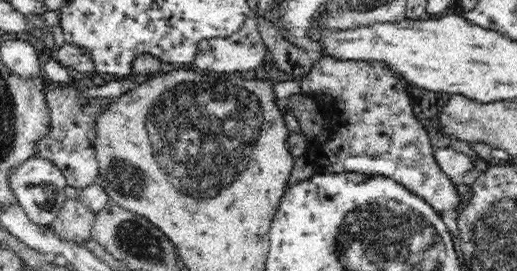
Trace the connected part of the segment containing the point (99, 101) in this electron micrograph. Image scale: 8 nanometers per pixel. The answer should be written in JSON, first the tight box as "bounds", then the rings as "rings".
{"bounds":[35,84,115,190],"rings":[[[44,84],[44,95],[47,97],[48,109],[52,123],[48,133],[41,137],[36,144],[35,156],[52,161],[63,172],[67,184],[77,190],[95,184],[99,172],[99,163],[96,159],[95,120],[105,106],[109,106],[115,98],[95,98],[88,102],[79,99],[78,89],[69,85]]]}

